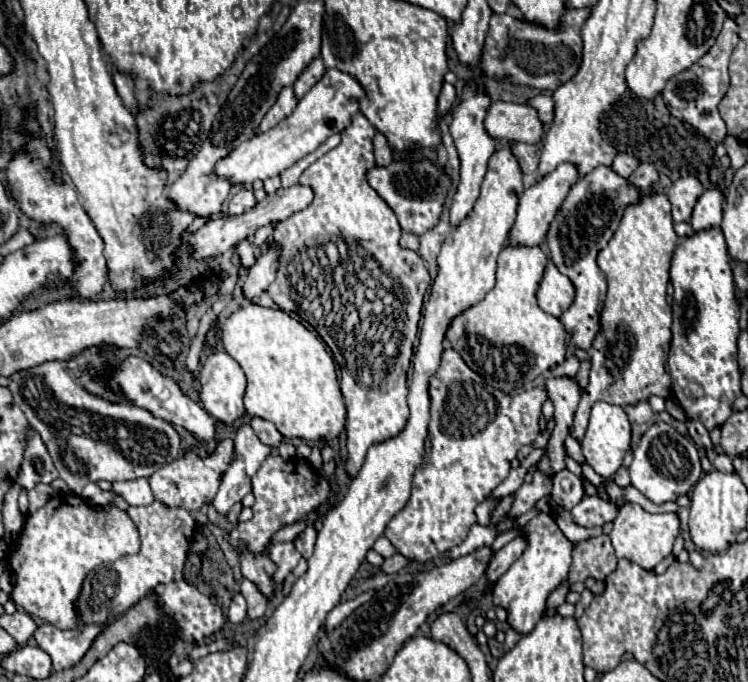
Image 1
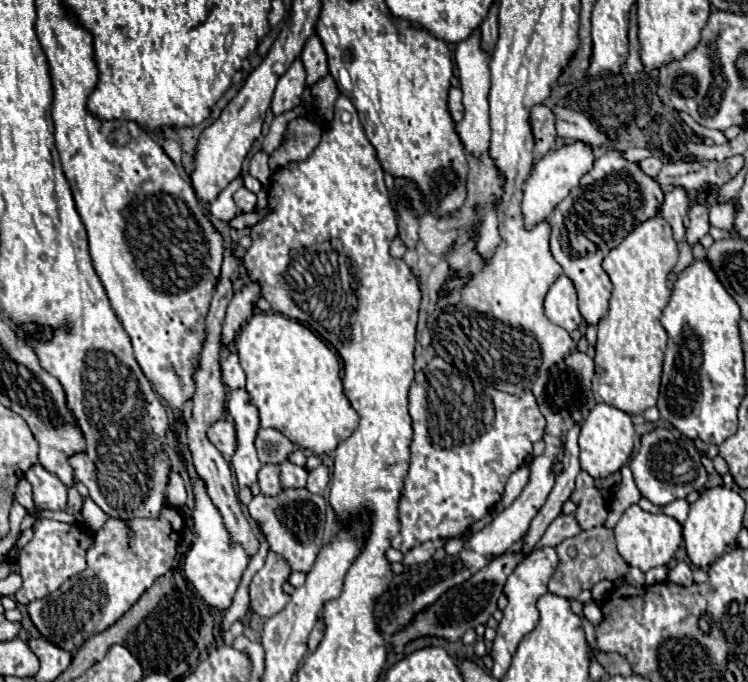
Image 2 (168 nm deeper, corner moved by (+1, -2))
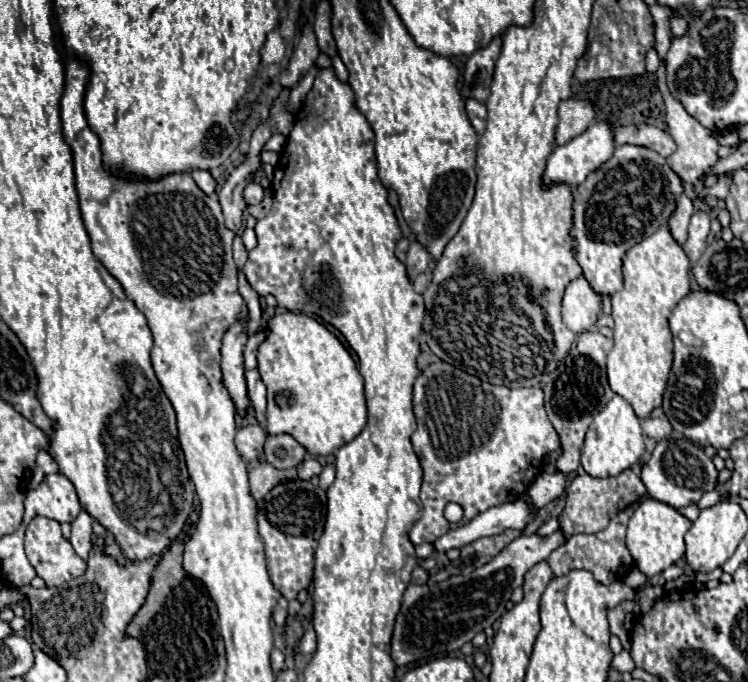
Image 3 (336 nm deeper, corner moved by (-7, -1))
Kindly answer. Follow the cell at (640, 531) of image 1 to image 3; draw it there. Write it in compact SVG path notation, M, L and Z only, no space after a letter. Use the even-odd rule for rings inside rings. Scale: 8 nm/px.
M648 499L638 505L634 511L630 523L628 523L628 533L626 533L626 545L642 573L648 577L654 577L674 565L678 559L684 557L684 533L690 529L692 521L688 521L682 513L678 513L674 507Z

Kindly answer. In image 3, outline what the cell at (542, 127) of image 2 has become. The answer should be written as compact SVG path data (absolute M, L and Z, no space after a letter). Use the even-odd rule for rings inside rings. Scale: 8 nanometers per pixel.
M566 99L558 107L558 117L560 123L556 129L556 143L564 145L594 123L594 107L588 99Z

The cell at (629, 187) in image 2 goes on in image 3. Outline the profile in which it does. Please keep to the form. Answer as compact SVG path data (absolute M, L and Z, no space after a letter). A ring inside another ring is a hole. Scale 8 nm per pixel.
M620 145L610 161L576 187L572 227L576 261L600 295L612 295L622 289L622 259L626 251L668 223L676 209L676 199L670 191L670 183L676 177L656 151L640 145Z

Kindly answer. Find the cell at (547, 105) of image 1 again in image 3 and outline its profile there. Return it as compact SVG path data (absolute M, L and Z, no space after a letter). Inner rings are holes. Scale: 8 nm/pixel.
M616 125L614 129L616 129L616 145L624 145L624 143L642 145L658 151L664 157L668 157L676 149L672 137L654 125L628 125L628 127Z

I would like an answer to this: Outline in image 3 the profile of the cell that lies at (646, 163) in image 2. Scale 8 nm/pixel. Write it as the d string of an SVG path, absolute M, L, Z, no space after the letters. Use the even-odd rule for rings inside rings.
M664 61L660 63L656 75L658 75L658 89L660 89L660 93L662 93L664 101L666 101L666 123L668 123L668 129L678 129L678 149L666 161L680 175L682 181L686 181L686 183L698 183L706 175L712 173L712 167L718 161L718 147L720 145L716 141L716 135L710 129L704 129L694 117L690 117L686 113L686 109L668 93L666 75L664 75Z

